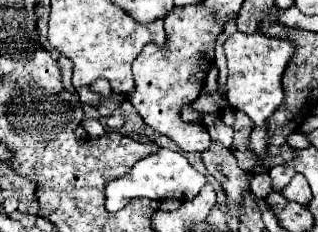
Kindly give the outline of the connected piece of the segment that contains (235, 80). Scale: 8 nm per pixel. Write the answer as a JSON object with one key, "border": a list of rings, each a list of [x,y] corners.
{"border":[[[235,33],[225,41],[225,55],[227,55],[227,101],[233,109],[245,111],[251,121],[255,123],[255,129],[251,133],[251,149],[255,155],[265,155],[267,151],[267,119],[273,115],[273,111],[283,103],[283,87],[281,87],[281,75],[287,67],[287,61],[291,59],[295,47],[291,41],[285,39],[271,39],[261,33],[245,35]]]}

